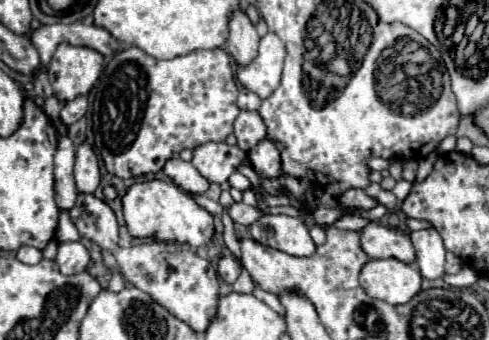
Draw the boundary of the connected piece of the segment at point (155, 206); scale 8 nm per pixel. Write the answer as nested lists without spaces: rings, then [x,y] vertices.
[[[164,180],[134,184],[122,198],[122,208],[128,232],[136,238],[154,238],[198,248],[206,246],[214,236],[214,216],[198,206],[190,194],[180,190],[176,184],[168,184]]]

